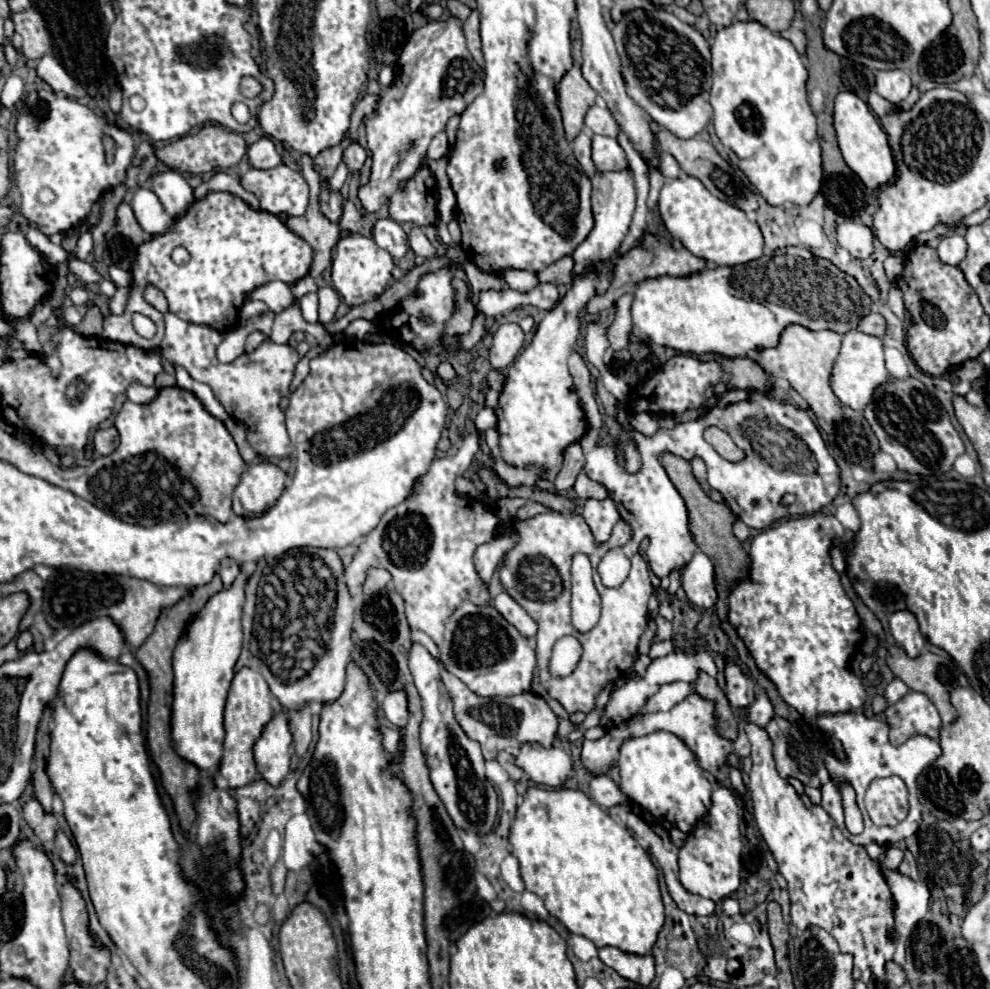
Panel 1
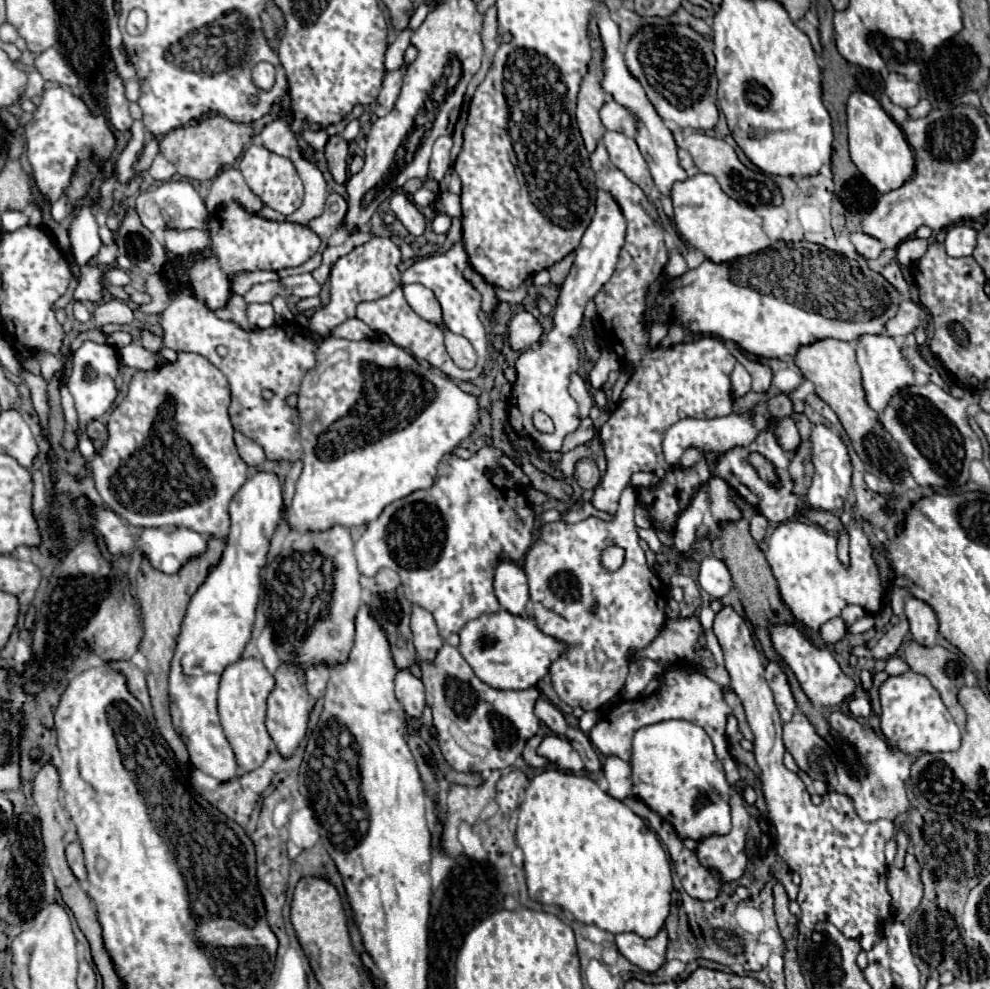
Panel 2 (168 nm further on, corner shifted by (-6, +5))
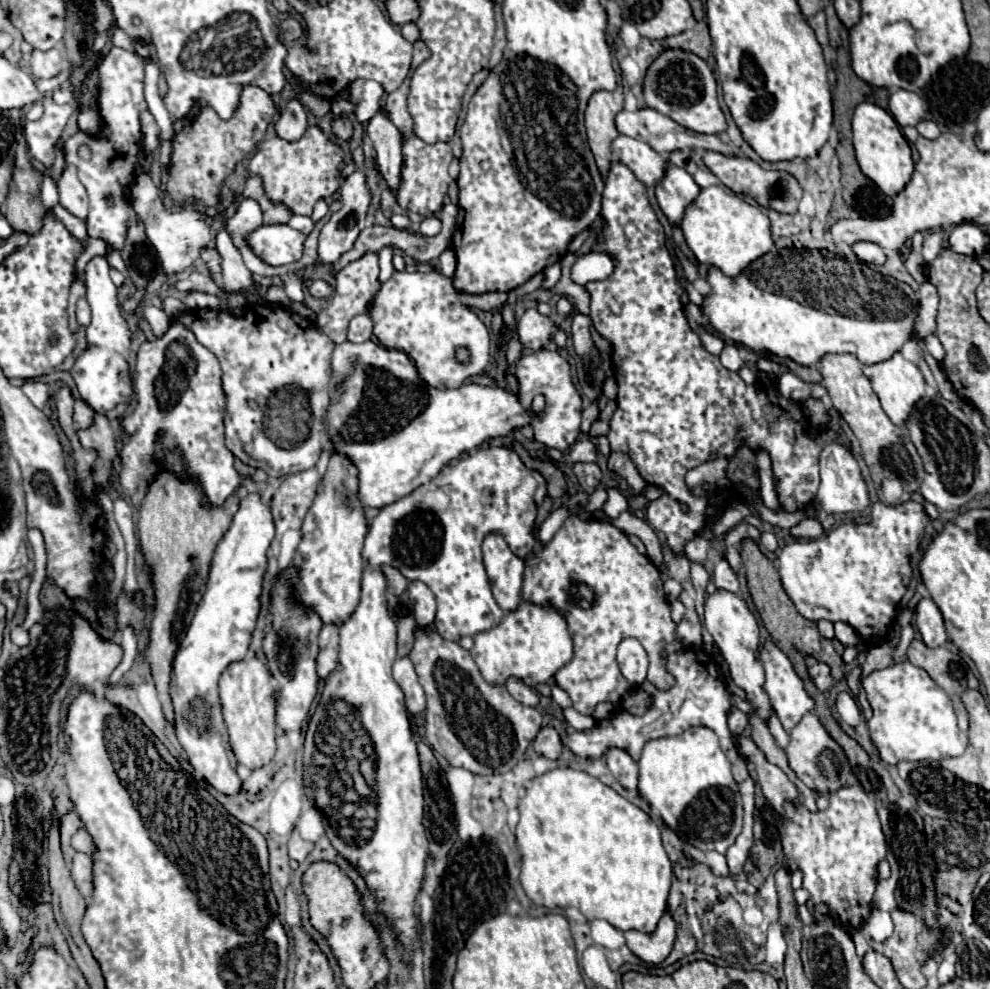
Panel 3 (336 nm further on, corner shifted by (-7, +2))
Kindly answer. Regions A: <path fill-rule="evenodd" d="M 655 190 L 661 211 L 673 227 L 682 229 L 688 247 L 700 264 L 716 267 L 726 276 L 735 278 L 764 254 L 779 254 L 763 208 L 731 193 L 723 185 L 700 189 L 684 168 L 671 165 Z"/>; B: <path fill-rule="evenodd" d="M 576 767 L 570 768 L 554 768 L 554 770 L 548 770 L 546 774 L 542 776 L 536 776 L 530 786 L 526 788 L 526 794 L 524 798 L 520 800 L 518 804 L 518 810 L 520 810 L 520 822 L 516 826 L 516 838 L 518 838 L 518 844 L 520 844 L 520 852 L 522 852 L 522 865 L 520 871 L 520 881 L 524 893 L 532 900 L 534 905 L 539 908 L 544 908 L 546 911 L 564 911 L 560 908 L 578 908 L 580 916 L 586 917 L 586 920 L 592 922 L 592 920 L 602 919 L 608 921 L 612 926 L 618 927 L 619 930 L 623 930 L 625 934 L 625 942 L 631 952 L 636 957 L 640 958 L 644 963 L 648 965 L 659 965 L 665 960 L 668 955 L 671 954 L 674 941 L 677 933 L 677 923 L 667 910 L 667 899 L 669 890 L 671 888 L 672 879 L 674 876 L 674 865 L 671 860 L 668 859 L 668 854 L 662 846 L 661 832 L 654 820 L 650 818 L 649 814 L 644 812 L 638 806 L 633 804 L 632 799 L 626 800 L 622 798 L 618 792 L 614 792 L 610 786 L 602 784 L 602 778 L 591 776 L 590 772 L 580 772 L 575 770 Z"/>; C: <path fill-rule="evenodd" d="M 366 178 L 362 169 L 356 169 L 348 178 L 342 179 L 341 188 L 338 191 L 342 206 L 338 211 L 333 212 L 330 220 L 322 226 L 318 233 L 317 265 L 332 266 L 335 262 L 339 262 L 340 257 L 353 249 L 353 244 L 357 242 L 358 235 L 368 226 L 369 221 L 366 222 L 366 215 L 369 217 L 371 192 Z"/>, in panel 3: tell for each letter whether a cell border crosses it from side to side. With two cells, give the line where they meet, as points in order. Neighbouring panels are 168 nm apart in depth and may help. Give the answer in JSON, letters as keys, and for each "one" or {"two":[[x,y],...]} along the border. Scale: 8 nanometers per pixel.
{"A":{"two":[[701,189],[685,209],[680,226]]},"B":{"two":[[666,910],[652,931],[648,933],[637,929],[627,929],[624,931]]},"C":"one"}

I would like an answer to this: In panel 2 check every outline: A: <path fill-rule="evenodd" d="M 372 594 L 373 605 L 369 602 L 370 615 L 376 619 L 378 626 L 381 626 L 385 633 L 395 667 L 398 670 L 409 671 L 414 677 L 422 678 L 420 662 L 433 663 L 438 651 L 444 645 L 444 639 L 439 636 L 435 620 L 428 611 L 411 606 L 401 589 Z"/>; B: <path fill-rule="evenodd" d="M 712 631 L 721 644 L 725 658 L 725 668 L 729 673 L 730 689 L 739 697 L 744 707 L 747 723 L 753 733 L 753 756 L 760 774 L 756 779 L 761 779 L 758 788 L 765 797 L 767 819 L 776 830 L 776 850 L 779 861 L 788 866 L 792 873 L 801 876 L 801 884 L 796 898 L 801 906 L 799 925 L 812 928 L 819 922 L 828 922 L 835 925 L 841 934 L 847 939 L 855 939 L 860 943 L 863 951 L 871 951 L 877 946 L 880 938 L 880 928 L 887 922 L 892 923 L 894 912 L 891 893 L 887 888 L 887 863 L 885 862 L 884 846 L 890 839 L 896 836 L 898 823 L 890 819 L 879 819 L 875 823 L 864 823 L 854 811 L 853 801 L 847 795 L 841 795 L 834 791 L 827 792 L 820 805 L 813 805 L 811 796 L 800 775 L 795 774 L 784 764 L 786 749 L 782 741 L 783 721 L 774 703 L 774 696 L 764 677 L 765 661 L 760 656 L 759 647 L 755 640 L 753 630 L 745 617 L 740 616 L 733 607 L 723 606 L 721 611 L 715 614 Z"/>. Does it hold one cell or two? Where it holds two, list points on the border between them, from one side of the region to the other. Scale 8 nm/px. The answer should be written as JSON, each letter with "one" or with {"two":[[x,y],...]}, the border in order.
{"A":{"two":[[412,606],[409,625],[414,651],[420,661]]},"B":"one"}

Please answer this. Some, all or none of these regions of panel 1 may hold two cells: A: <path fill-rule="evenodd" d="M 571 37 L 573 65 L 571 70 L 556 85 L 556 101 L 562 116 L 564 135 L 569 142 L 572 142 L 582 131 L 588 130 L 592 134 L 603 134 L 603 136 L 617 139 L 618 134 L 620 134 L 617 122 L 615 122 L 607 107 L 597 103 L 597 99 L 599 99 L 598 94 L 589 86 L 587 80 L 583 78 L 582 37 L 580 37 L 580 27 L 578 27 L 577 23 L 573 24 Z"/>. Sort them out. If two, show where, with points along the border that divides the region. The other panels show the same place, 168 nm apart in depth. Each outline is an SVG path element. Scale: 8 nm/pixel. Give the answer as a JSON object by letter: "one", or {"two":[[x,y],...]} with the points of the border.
{"A":{"two":[[596,103],[584,115],[583,126],[585,129]]}}

